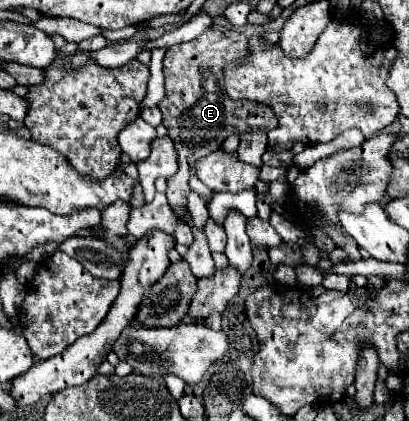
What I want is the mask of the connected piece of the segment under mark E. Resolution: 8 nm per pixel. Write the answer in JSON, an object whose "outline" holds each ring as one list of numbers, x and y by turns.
{"outline":[[213,29,203,31,197,39,173,45,163,59,165,75,165,97,159,103,163,113,163,125,169,131,169,137,175,141,179,153,179,171,167,179,167,199,175,215,183,221,181,209,187,205,189,177,195,173,195,163,217,151,229,135,245,135,253,131,271,131,277,127,275,113,271,107,255,101,233,101,225,91,223,69,229,63,245,59,249,53,249,41,239,31,229,31,221,35]]}

